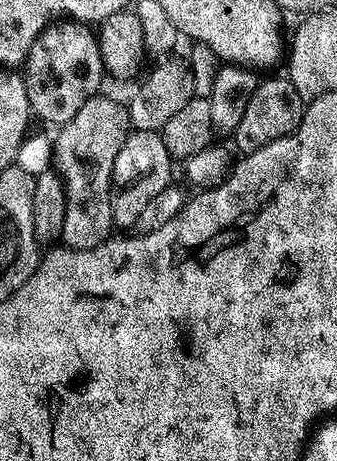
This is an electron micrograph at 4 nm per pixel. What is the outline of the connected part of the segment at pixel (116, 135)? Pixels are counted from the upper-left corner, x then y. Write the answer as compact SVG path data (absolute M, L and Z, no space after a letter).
M106 94L93 96L81 109L77 109L73 121L62 124L58 128L59 136L53 139L53 167L63 182L67 208L65 209L65 225L61 236L62 246L71 248L72 252L85 253L106 239L112 238L113 224L111 221L111 178L113 177L113 161L117 161L117 152L125 145L125 137L130 135L131 113L115 99L106 99Z

